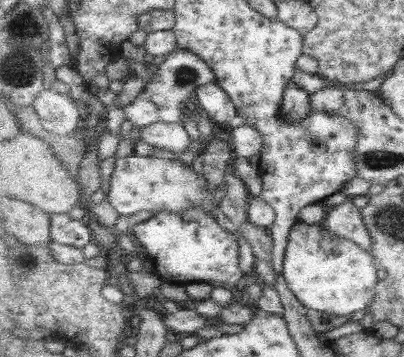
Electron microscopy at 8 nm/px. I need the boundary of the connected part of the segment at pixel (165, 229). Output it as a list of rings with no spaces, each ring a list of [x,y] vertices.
[[[189,208],[182,213],[154,212],[150,219],[136,224],[130,232],[134,233],[144,249],[143,252],[151,261],[154,275],[163,279],[165,283],[188,284],[199,281],[203,283],[218,282],[222,286],[226,286],[237,284],[244,276],[240,266],[238,238],[227,229],[221,228],[215,219],[203,209]]]

